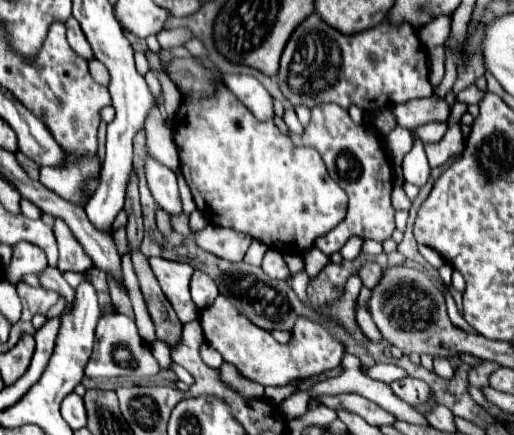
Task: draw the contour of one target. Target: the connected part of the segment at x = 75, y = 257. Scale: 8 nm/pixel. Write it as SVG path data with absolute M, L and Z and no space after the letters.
M55 219L53 233L55 233L57 243L59 243L59 263L57 263L57 269L61 273L65 273L65 271L89 271L89 269L93 269L91 257L83 251L83 247L73 237L71 229L67 227L67 223L63 219Z

